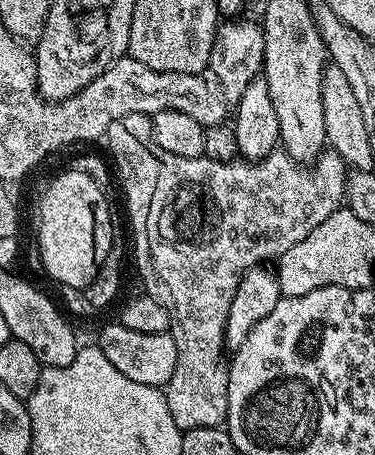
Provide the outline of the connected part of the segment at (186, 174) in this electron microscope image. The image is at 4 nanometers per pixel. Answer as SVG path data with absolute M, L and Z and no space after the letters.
M130 114L121 120L113 120L113 124L109 124L105 135L106 142L107 150L111 153L112 159L110 158L110 161L113 163L114 173L117 175L117 182L123 185L123 194L127 197L127 214L131 217L131 230L135 233L133 254L135 250L135 262L139 265L140 276L143 277L142 289L157 301L168 303L173 315L169 332L177 344L177 368L165 387L169 413L172 414L177 428L184 432L193 428L222 427L227 421L227 409L229 408L228 363L225 361L223 337L225 336L225 324L229 316L229 304L233 304L237 284L246 270L258 266L260 263L267 264L272 260L278 260L285 251L293 248L293 244L297 244L297 240L305 240L305 236L309 236L309 232L313 232L313 228L317 228L317 224L321 224L321 220L325 220L325 216L329 216L333 211L340 209L344 205L348 171L345 169L343 157L334 152L324 152L319 155L314 165L310 168L304 168L279 148L269 156L265 156L261 162L248 162L246 160L215 162L207 157L186 158L185 156L173 156L173 152L165 152L165 148L161 148L155 143L155 139L151 136L151 118L146 114Z

